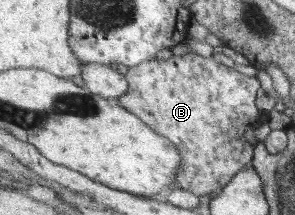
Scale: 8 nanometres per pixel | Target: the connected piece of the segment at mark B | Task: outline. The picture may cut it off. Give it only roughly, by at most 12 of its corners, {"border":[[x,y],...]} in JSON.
{"border":[[214,57],[131,67],[116,101],[221,192],[267,125],[261,81]]}

